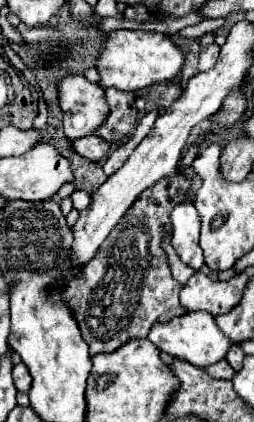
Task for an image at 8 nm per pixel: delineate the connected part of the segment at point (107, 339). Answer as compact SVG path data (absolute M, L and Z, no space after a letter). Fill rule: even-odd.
M175 175L171 181L159 181L159 185L145 189L103 241L95 257L85 265L81 277L71 281L65 289L63 297L67 297L71 309L75 309L75 319L89 345L89 355L113 353L131 339L147 337L155 321L169 321L187 313L179 303L183 285L171 277L159 243L163 225L171 229L171 209L183 199L189 185L185 175Z

